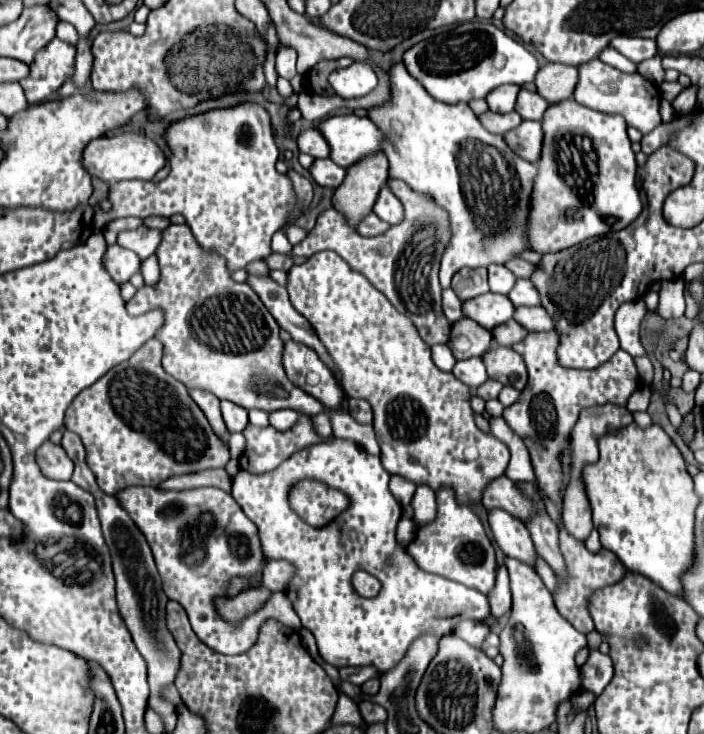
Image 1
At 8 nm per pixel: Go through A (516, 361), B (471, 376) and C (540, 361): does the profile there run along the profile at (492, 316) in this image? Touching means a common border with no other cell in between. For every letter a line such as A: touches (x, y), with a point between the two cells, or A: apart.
A: apart
B: apart
C: apart

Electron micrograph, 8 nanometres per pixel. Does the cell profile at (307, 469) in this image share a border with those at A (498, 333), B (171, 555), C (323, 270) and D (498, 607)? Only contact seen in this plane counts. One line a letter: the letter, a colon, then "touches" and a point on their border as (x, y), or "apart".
A: apart
B: touches (251, 522)
C: touches (383, 466)
D: touches (489, 607)

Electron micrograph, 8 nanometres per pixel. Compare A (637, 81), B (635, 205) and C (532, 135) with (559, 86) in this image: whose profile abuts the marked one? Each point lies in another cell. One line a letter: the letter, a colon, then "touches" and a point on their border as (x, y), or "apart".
A: touches (576, 81)
B: touches (560, 100)
C: apart

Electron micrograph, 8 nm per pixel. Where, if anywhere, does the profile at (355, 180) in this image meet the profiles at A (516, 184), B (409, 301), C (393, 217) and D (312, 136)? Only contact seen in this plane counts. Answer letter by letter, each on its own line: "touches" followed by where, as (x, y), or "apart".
A: touches (387, 163)
B: touches (344, 218)
C: touches (377, 197)
D: apart

